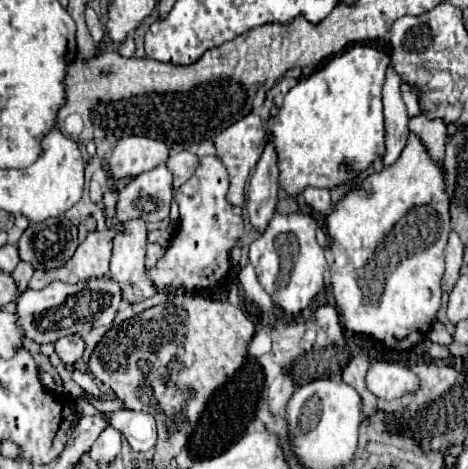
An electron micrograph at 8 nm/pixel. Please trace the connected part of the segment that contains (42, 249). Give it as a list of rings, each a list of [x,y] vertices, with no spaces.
[[[66,219],[30,223],[18,241],[20,259],[34,269],[56,269],[64,265],[78,247],[78,229]]]

